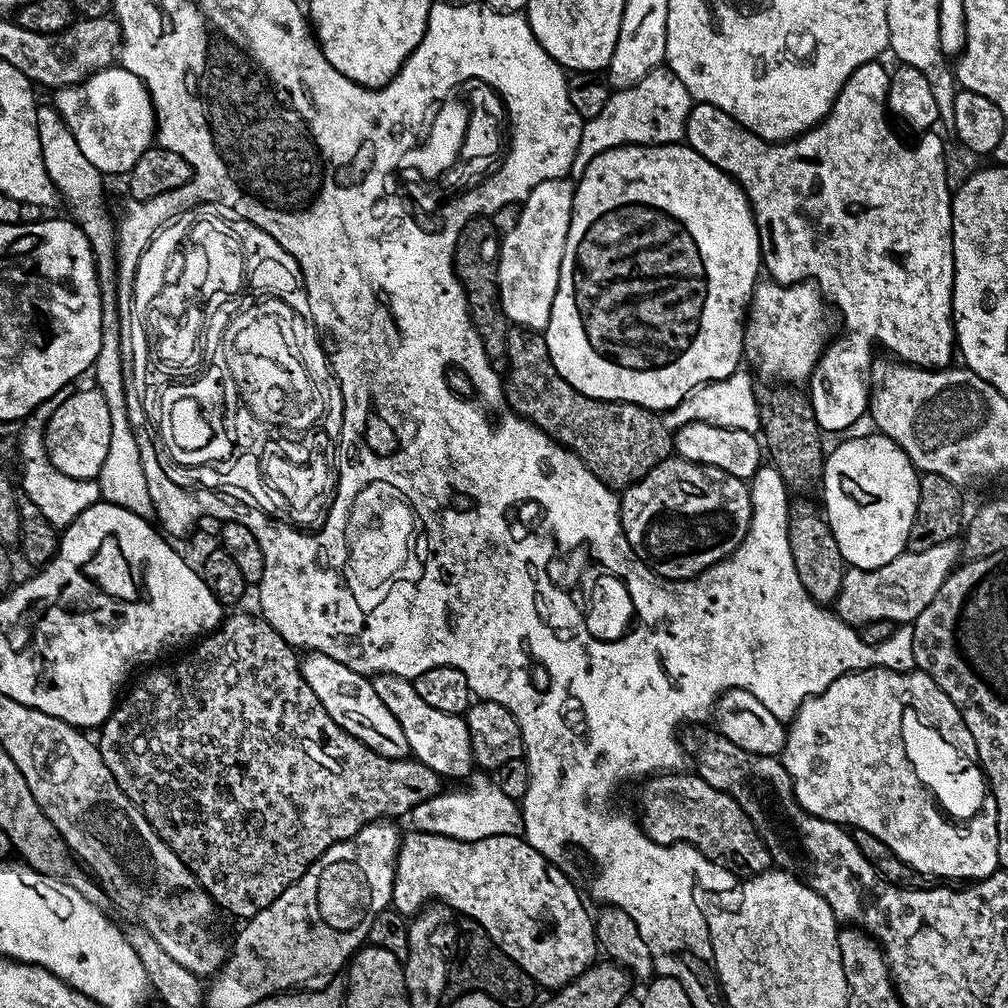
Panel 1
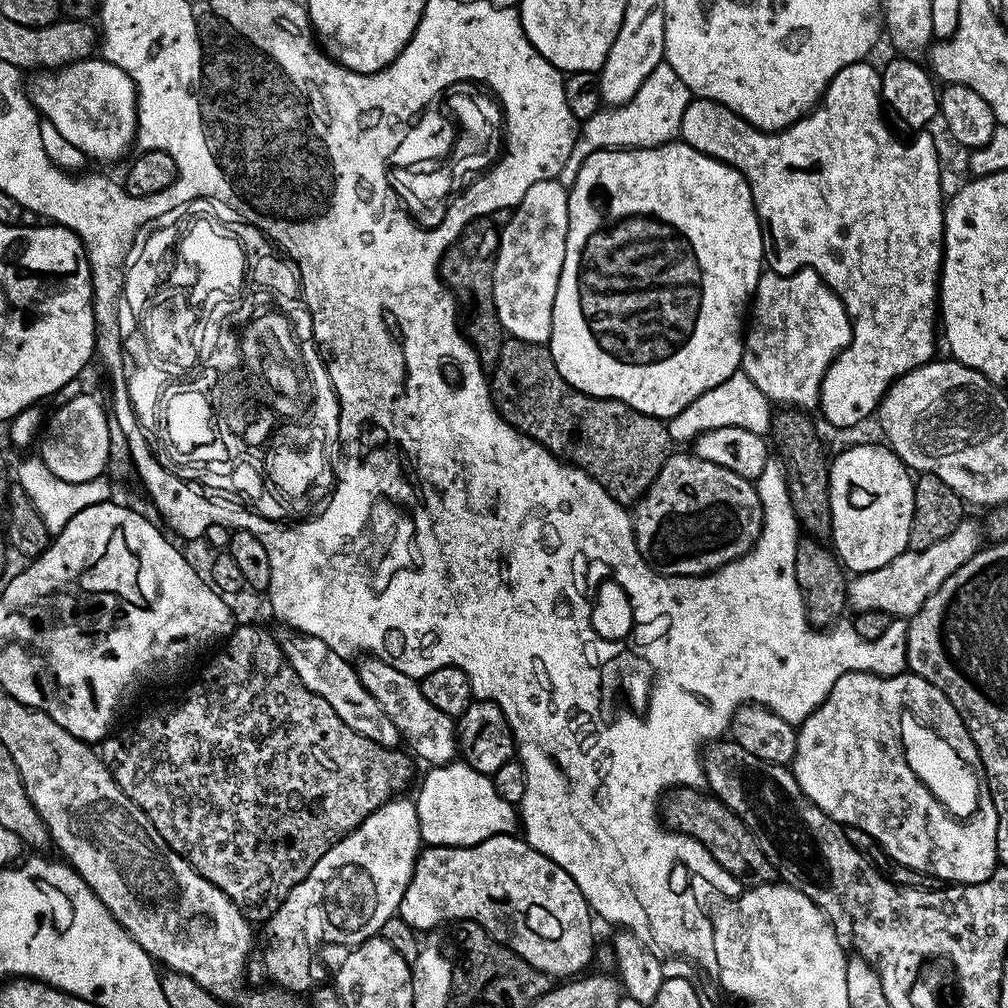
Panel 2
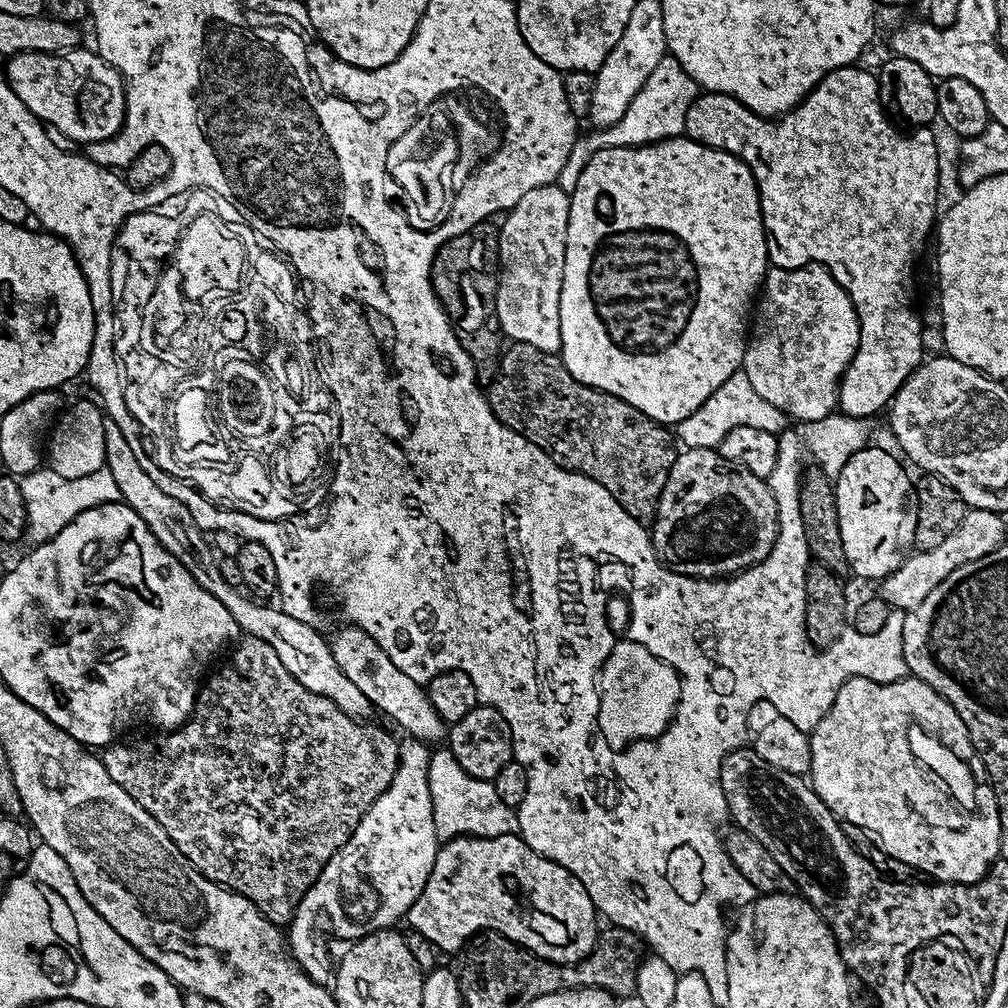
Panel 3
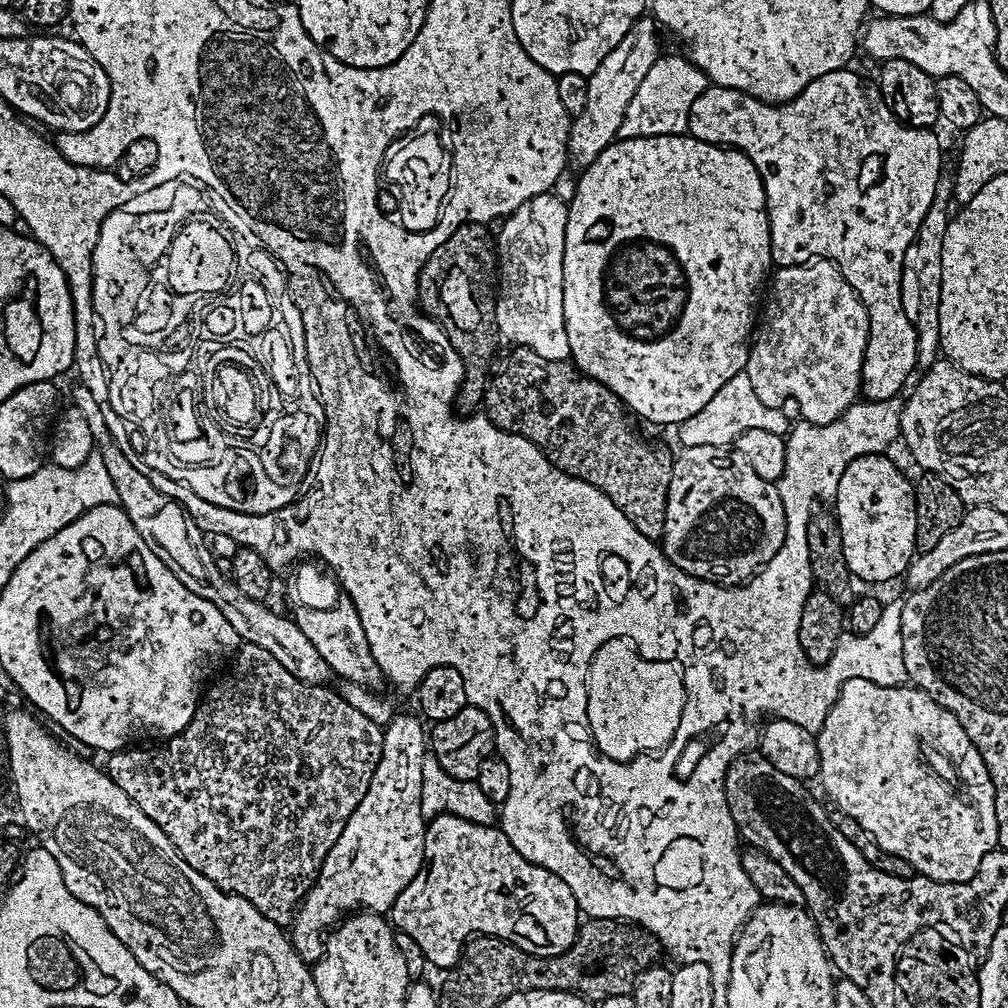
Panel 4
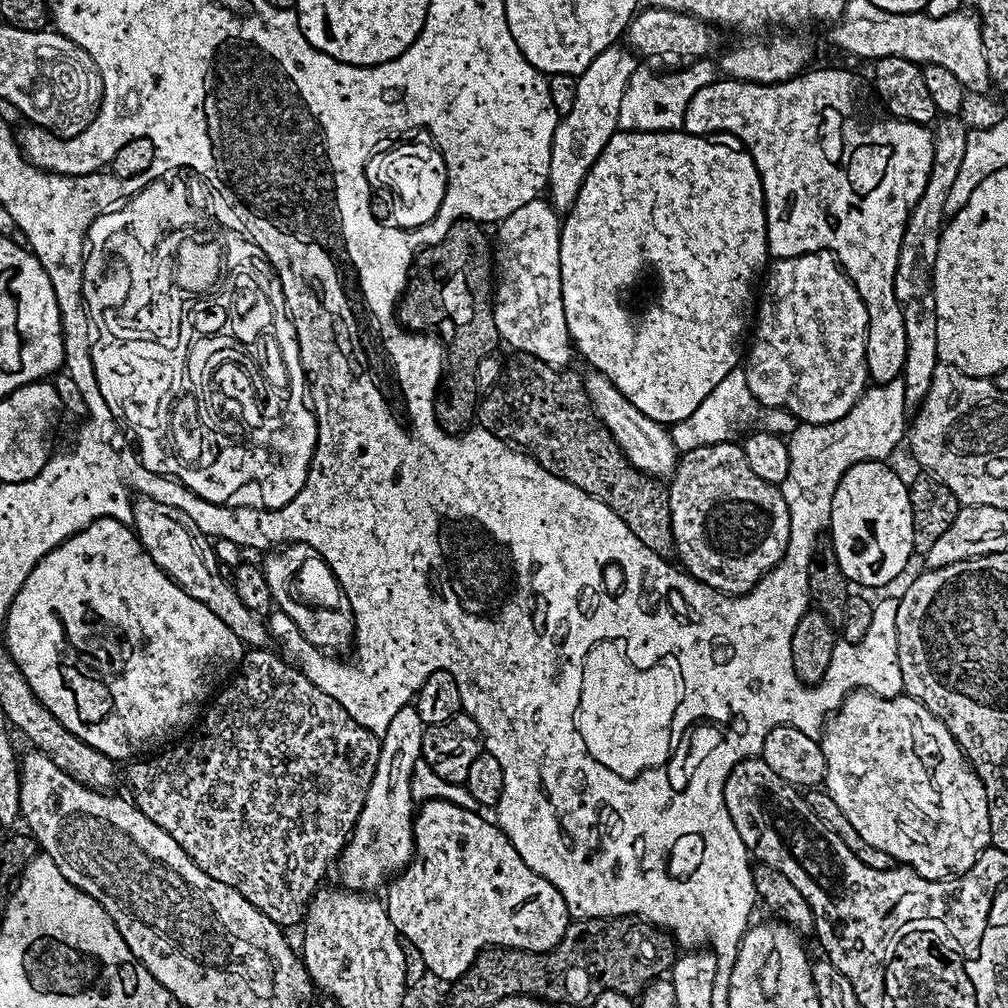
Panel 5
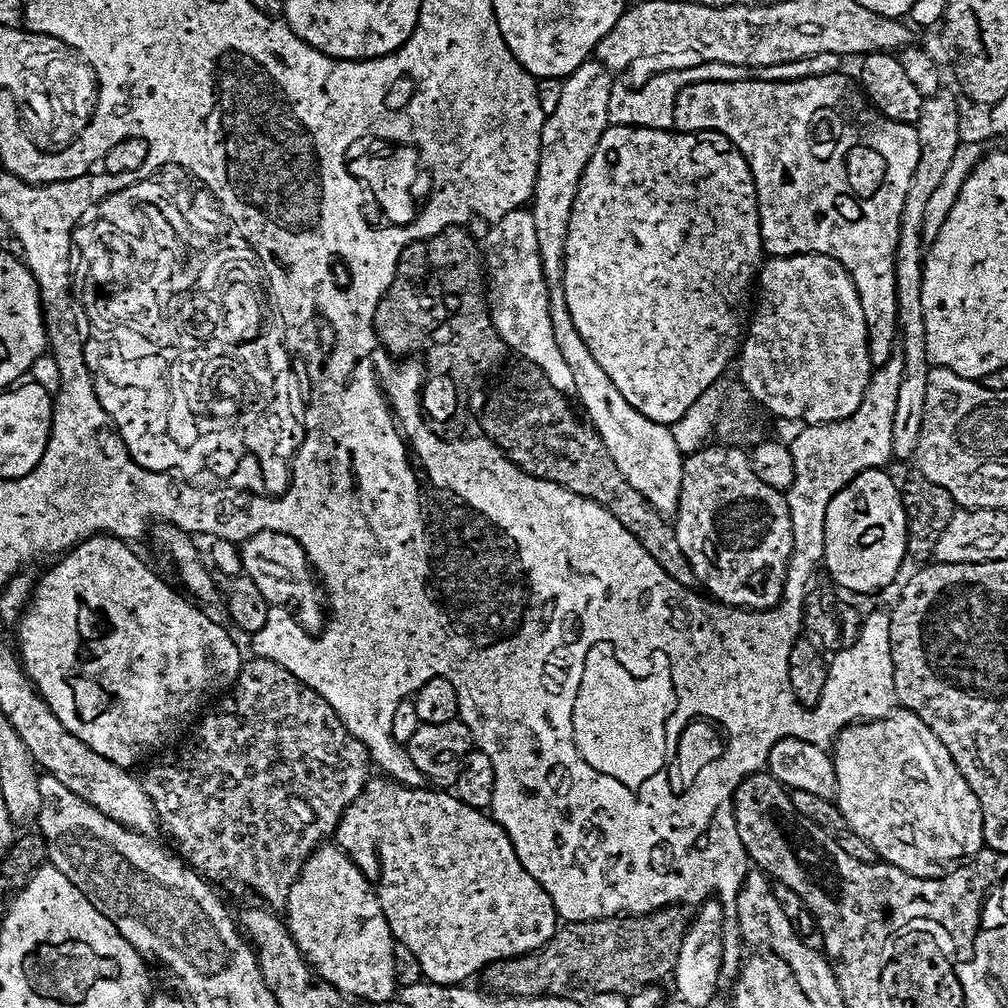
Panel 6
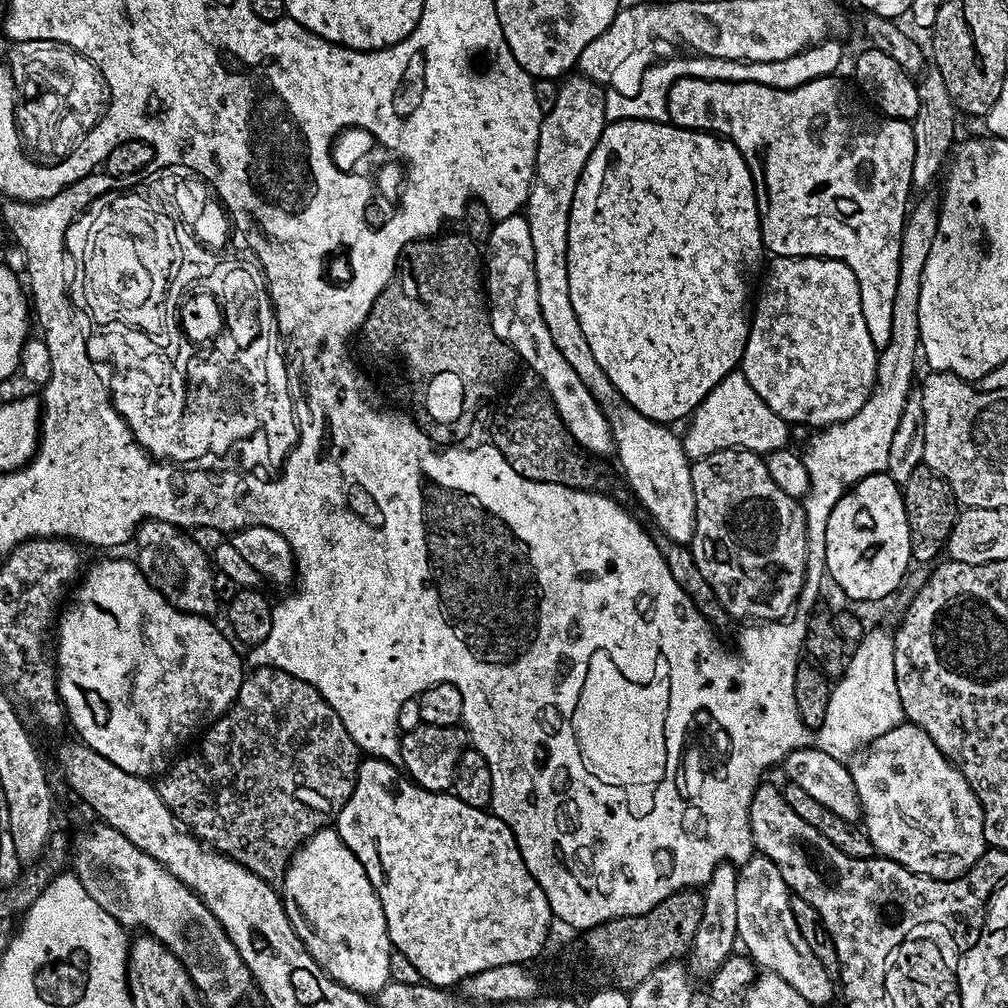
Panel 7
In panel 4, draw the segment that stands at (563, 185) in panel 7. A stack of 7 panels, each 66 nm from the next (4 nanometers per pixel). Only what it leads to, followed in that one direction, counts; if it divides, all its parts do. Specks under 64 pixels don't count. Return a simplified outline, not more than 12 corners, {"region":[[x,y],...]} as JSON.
{"region":[[636,20],[587,77],[567,155],[580,166],[620,136],[626,106],[662,55]]}

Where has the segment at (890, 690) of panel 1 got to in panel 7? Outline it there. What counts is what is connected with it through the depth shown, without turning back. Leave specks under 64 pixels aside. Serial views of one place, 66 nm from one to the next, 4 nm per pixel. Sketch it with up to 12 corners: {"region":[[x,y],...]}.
{"region":[[917,724],[850,771],[875,851],[952,880],[984,811]]}

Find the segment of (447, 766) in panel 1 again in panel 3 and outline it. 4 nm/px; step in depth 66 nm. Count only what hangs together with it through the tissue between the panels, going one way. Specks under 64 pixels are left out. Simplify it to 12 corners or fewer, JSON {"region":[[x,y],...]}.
{"region":[[358,626],[330,640],[334,662],[413,740],[446,725],[423,685]]}

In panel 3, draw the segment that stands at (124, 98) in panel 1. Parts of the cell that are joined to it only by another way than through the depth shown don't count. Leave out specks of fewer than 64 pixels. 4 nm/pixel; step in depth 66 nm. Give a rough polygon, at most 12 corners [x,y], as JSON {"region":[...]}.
{"region":[[95,51],[20,52],[14,94],[84,146],[124,125],[124,81]]}

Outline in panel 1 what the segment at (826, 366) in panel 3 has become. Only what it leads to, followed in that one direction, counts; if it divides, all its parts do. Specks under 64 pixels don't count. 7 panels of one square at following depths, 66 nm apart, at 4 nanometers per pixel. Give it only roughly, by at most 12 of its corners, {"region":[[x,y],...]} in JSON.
{"region":[[764,278],[744,354],[768,382],[800,386],[829,343],[811,282]]}

